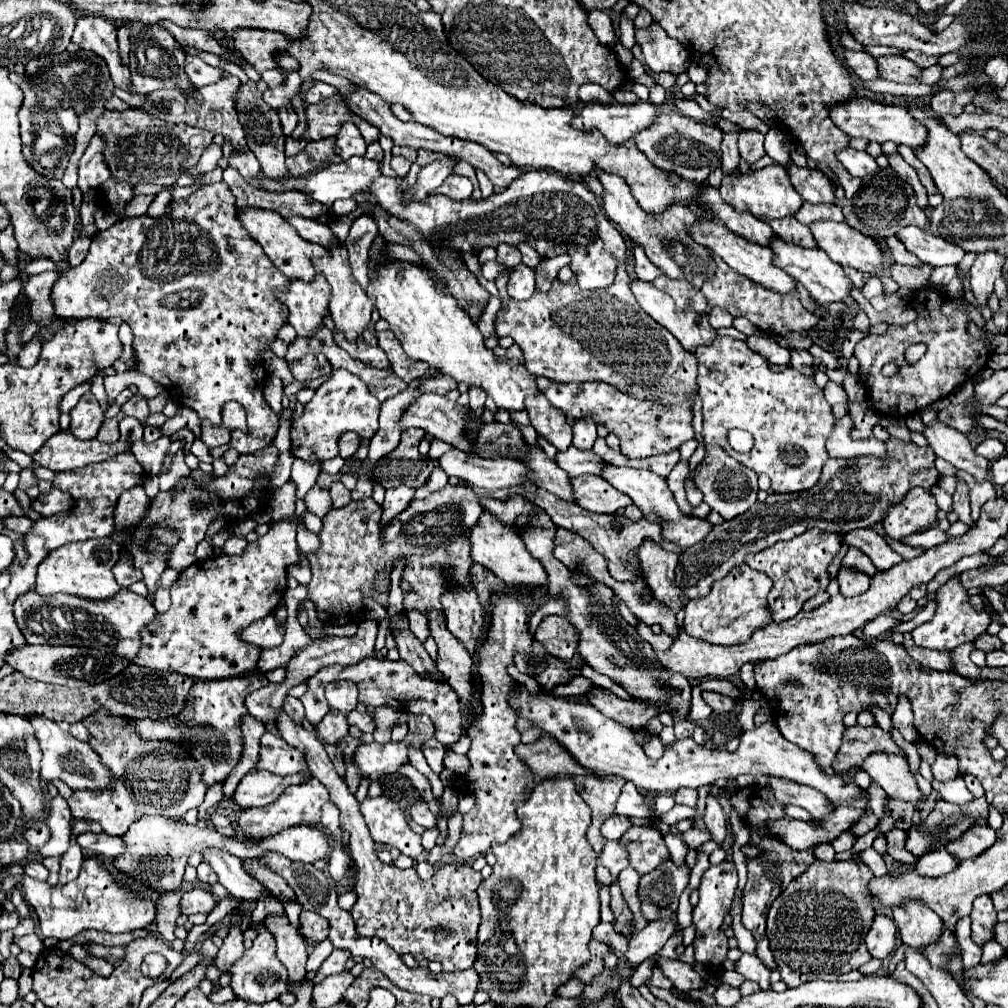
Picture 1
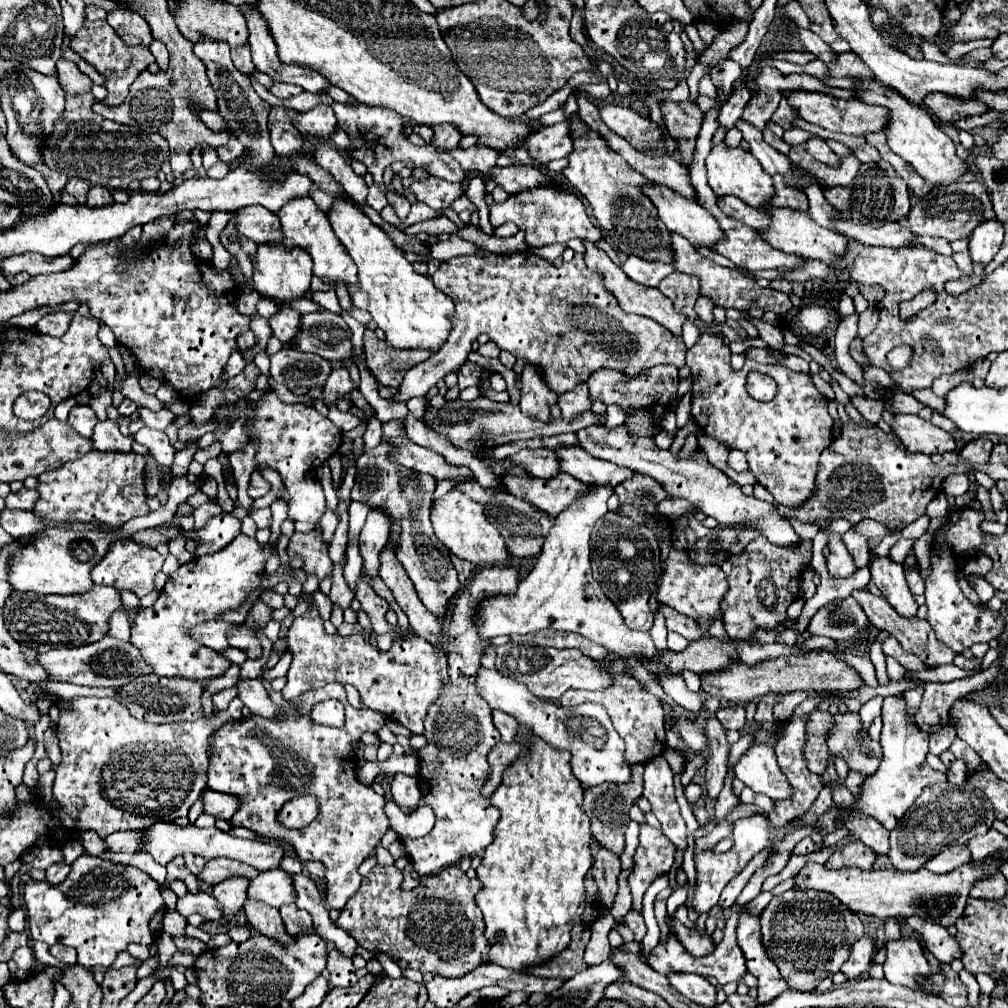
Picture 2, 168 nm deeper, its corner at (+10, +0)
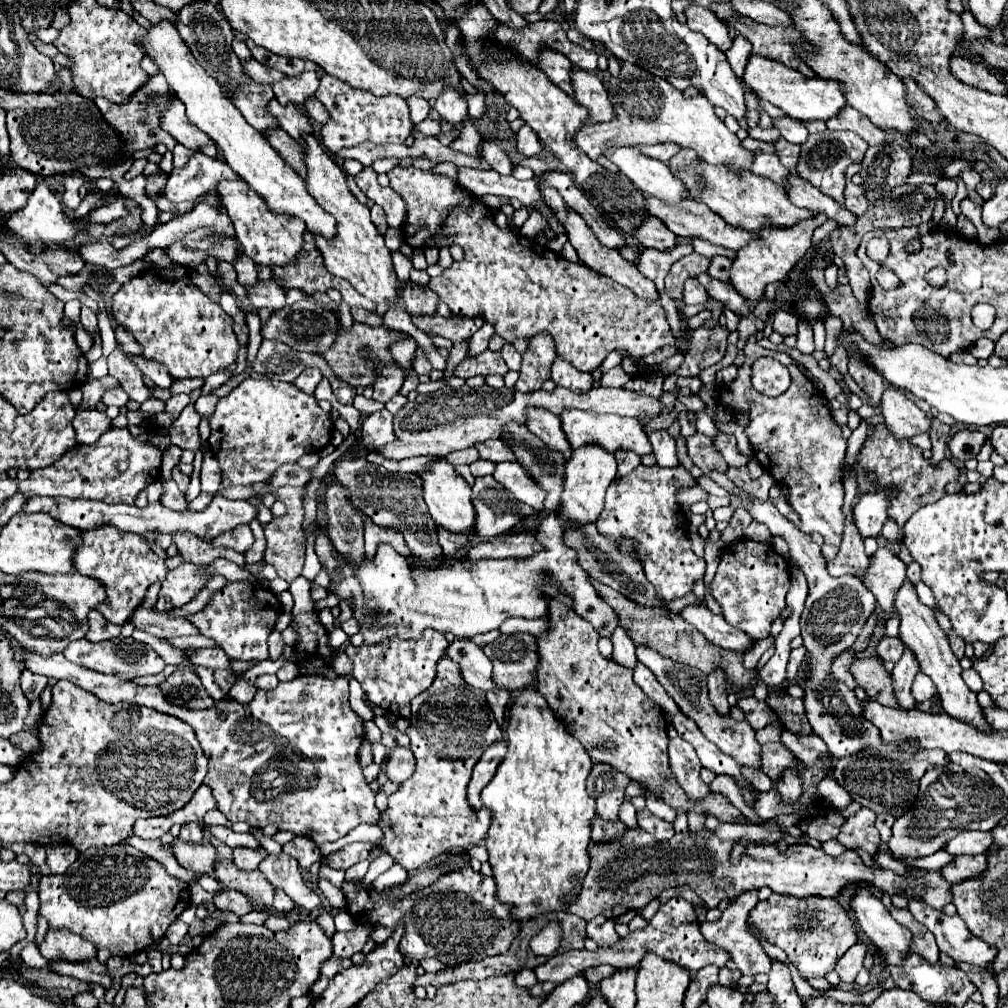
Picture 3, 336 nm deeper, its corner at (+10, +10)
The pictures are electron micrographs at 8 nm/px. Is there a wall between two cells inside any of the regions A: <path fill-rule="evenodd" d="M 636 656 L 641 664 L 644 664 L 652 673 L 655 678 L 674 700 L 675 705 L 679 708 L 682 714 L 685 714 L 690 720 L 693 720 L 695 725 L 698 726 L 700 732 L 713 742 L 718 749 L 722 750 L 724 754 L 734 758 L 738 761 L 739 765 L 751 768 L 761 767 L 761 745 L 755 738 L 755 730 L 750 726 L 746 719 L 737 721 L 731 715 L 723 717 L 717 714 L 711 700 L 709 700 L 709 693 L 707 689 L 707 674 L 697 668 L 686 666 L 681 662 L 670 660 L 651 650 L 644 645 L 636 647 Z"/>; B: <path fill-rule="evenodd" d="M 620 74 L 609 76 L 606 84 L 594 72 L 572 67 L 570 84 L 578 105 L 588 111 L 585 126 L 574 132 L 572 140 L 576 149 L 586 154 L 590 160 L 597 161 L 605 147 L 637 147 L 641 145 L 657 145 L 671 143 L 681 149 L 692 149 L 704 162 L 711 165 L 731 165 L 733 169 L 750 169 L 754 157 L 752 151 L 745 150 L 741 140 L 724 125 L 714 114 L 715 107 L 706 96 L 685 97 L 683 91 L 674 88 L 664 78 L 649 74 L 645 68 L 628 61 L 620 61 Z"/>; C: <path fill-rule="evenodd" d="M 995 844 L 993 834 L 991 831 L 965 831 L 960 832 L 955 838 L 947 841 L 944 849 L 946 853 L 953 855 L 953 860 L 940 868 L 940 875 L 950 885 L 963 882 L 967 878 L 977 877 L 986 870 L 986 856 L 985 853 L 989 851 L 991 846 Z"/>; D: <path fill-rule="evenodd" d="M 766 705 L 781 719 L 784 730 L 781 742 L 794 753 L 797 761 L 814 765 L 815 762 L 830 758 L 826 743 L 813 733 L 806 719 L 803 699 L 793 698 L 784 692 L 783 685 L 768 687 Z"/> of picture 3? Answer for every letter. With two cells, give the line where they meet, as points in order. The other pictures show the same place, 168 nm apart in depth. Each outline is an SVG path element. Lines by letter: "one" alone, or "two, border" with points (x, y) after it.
A: one
B: two, border (606, 84), (607, 98), (612, 106), (613, 116), (608, 121), (585, 125)
C: two, border (984, 854), (959, 853), (953, 855)
D: two, border (784, 727), (799, 735), (812, 733)

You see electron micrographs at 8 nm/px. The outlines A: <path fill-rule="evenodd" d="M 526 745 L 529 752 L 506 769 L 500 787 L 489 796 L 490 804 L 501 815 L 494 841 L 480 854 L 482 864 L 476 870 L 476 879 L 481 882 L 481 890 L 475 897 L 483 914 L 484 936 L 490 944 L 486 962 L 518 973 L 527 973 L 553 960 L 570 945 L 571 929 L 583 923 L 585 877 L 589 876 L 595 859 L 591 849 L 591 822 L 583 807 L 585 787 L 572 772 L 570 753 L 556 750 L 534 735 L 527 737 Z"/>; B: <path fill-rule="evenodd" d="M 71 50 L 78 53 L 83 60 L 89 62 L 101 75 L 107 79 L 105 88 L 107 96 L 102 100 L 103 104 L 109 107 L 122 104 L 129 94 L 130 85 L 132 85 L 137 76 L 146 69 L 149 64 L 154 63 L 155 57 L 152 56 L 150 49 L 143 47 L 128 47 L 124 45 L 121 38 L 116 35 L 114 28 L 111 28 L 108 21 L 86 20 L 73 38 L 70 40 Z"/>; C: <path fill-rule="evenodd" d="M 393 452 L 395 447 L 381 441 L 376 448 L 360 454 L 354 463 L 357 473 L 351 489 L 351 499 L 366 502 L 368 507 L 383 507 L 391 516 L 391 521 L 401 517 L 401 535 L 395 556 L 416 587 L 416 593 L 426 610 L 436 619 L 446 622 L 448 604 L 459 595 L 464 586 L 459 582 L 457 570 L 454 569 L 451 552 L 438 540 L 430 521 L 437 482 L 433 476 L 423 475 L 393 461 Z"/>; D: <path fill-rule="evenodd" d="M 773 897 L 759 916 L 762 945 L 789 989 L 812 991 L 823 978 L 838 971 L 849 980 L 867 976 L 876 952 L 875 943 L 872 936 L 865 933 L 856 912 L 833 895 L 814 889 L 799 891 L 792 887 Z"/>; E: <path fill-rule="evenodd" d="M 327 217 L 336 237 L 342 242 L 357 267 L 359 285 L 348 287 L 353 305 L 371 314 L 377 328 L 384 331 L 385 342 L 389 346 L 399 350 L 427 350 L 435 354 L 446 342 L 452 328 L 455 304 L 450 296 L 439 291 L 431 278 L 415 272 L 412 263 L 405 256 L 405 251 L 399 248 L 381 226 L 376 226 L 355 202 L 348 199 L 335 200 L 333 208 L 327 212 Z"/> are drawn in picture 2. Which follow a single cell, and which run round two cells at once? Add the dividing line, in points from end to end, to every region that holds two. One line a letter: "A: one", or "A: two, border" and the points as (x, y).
A: one
B: one
C: one
D: two, border (864, 932), (851, 946), (849, 956), (839, 968), (840, 970)
E: one

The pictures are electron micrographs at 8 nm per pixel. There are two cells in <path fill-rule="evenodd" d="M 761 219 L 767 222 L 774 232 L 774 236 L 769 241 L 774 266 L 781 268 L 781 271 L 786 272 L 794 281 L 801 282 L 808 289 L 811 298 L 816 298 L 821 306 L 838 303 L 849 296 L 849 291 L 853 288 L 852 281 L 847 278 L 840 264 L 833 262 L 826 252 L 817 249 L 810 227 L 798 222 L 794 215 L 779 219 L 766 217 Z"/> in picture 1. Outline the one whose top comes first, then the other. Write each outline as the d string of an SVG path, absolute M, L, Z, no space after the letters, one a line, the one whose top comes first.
M794 215L779 219L768 219L766 217L761 219L772 227L774 235L778 235L781 240L802 246L803 248L817 249L810 227L798 222Z
M778 235L772 236L769 247L773 252L772 264L781 268L781 271L786 272L794 281L801 282L808 289L811 298L816 298L821 306L838 303L849 296L849 291L853 288L852 281L847 278L842 266L833 262L826 252L791 244L781 240Z

